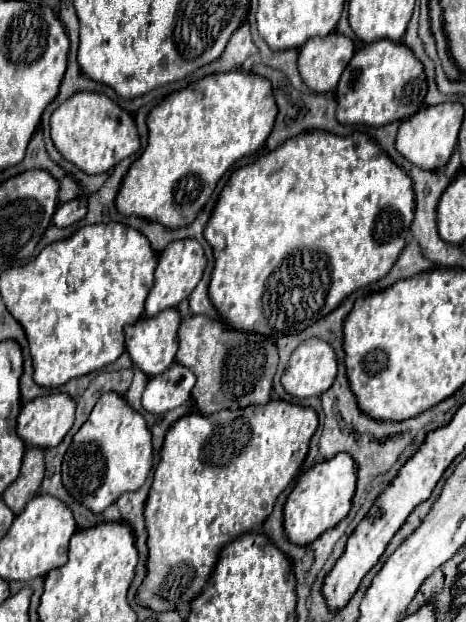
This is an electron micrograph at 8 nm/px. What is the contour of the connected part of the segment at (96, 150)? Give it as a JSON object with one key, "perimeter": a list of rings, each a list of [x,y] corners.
{"perimeter":[[[79,91],[53,111],[51,139],[61,155],[67,157],[67,161],[73,161],[73,165],[89,175],[113,169],[121,159],[137,153],[141,147],[133,117],[117,103],[113,103],[107,95],[93,91]]]}

